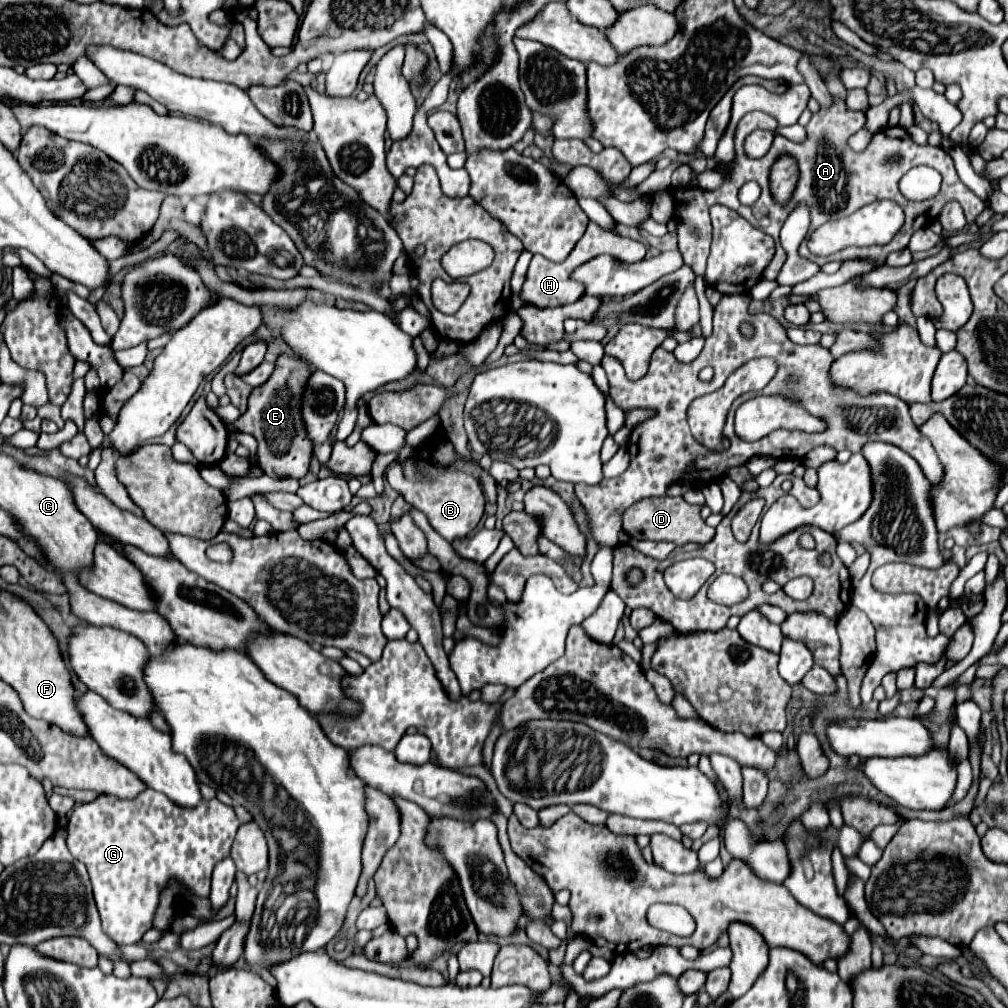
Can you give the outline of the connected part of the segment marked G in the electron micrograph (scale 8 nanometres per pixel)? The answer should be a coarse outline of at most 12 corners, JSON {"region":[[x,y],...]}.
{"region":[[147,788],[75,806],[103,932],[151,928],[171,878],[209,896],[239,824]]}

